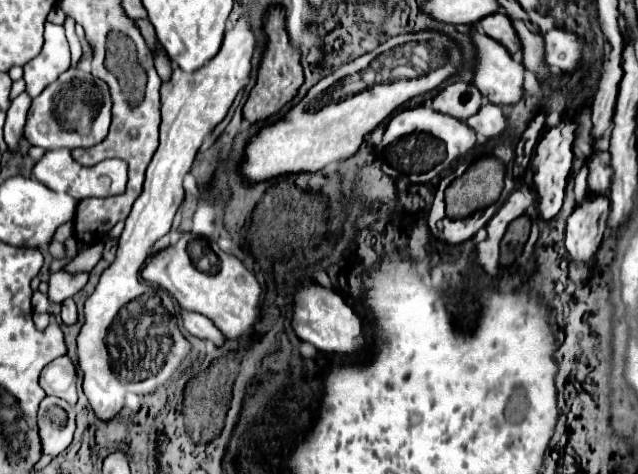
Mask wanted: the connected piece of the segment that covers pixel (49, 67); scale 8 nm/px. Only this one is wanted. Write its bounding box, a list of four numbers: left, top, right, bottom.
[23,22,69,98]

